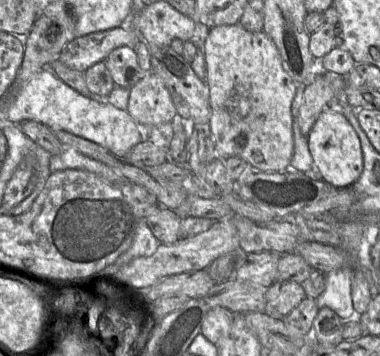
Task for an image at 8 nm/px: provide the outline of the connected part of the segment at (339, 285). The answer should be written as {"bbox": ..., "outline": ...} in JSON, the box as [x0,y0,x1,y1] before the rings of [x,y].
{"bbox":[316,267,361,324],"outline":[[[344,267],[325,274],[325,290],[316,299],[318,309],[330,308],[339,316],[343,324],[360,320],[361,317],[355,312],[351,298],[351,282],[354,272],[353,267]]]}

